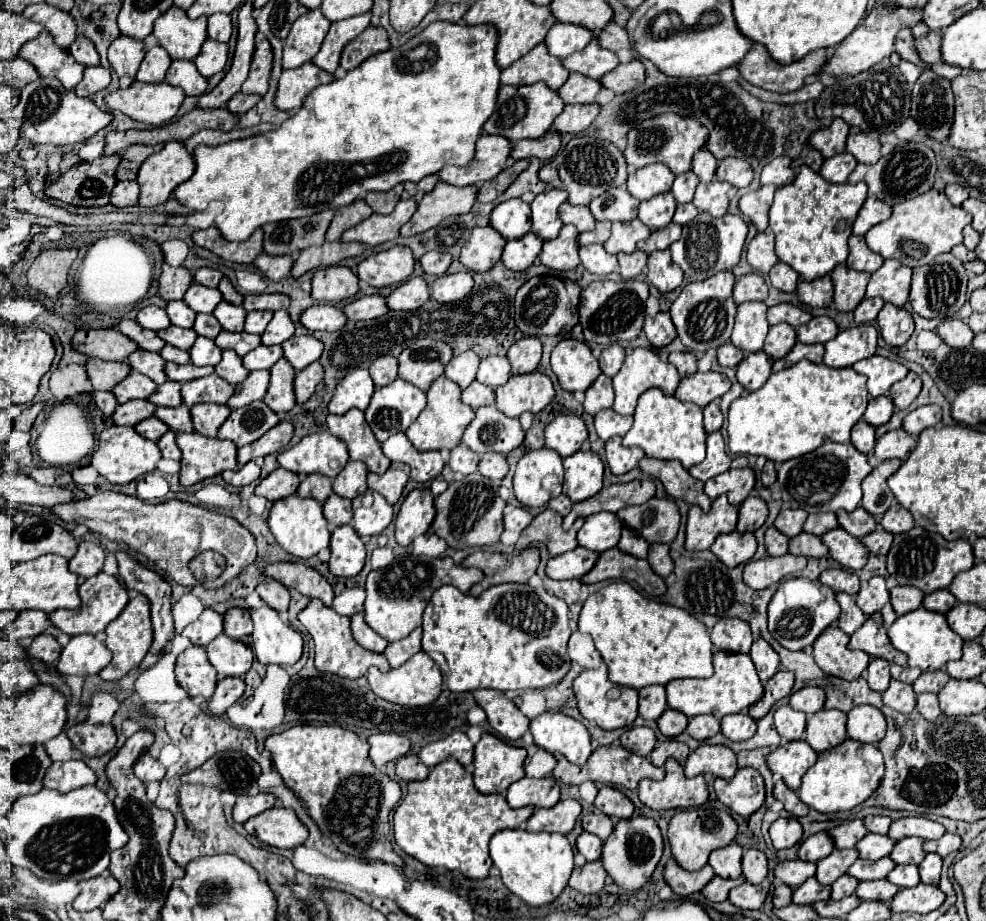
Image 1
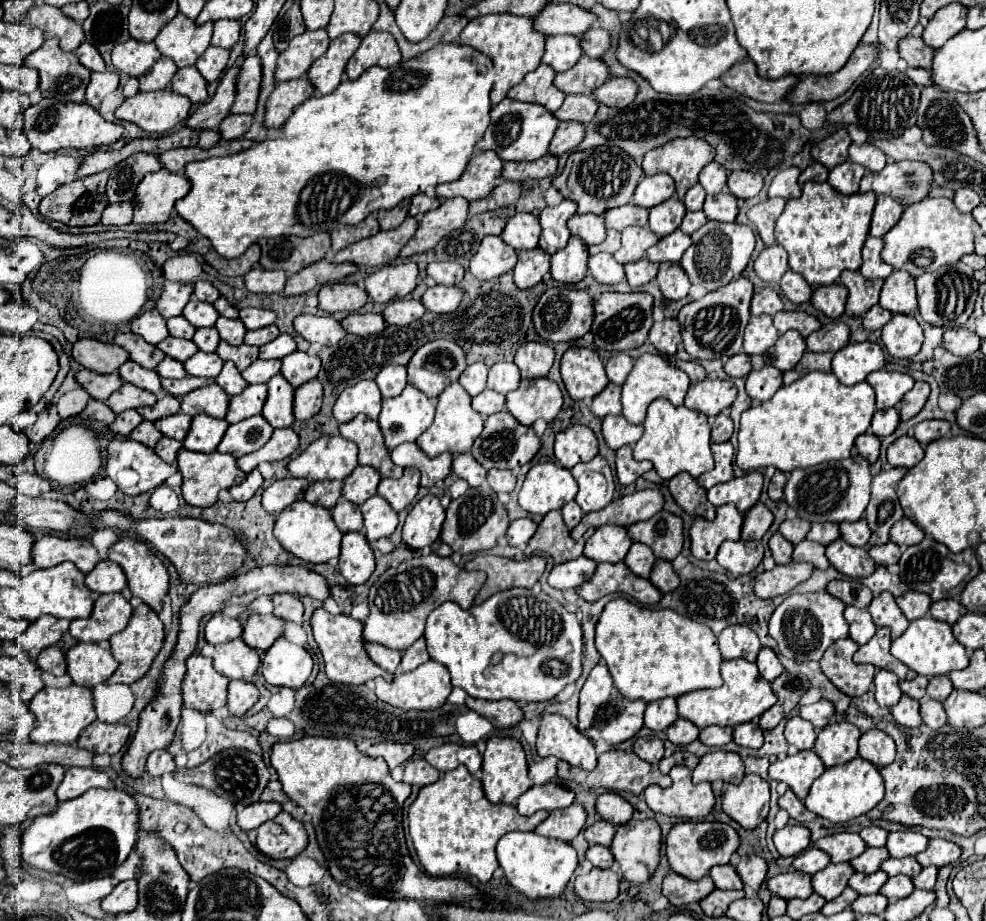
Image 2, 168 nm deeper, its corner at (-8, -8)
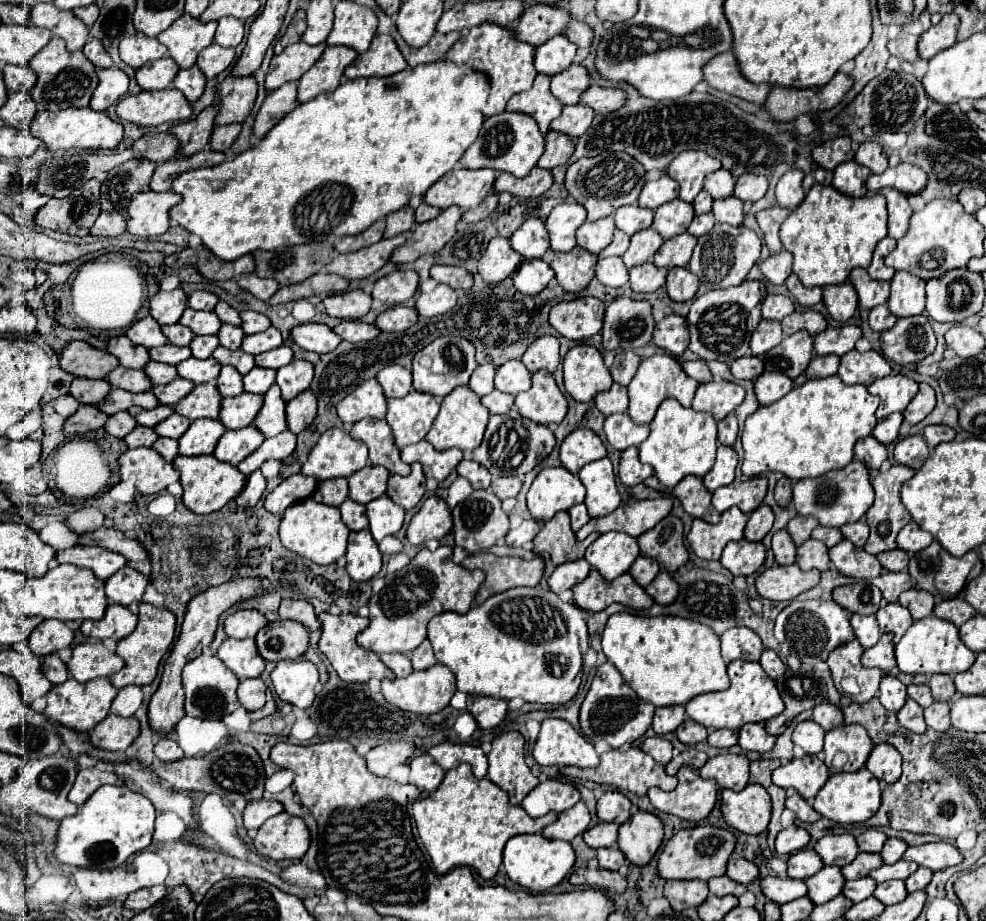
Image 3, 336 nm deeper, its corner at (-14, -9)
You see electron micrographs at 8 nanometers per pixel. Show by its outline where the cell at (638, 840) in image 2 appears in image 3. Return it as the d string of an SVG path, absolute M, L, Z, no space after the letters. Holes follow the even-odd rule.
M634 812L618 830L618 848L624 856L636 864L646 866L662 844L662 822L656 814Z

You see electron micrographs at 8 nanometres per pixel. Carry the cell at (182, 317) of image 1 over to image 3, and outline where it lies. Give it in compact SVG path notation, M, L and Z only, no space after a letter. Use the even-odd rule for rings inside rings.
M180 324L162 326L162 332L168 338L168 342L174 344L174 346L188 346L192 342L192 338L194 338L192 330L186 328L186 326L180 326Z

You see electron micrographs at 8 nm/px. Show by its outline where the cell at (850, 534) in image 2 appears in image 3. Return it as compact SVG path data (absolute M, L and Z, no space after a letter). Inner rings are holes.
M864 520L846 524L846 526L840 528L840 532L842 532L842 536L844 536L846 540L850 540L850 542L852 542L854 546L858 546L858 548L862 548L862 546L866 544L866 540L868 540L868 526L866 526Z

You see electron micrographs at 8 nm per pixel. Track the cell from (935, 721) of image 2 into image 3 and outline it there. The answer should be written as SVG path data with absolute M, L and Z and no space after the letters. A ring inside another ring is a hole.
M932 702L924 710L924 720L926 720L928 728L932 728L936 732L946 732L950 728L950 708L948 708L948 702Z

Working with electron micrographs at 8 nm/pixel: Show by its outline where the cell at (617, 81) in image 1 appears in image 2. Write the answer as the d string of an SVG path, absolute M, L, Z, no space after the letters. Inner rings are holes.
M612 77L594 91L598 103L608 107L624 107L636 99L636 81L630 77Z

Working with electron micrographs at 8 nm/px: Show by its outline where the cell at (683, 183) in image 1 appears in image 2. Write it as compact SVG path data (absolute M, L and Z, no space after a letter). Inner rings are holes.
M700 185L690 187L688 193L686 193L686 197L684 197L686 209L688 209L688 211L700 211L702 205L704 205L704 199L706 199L706 191L704 191Z

